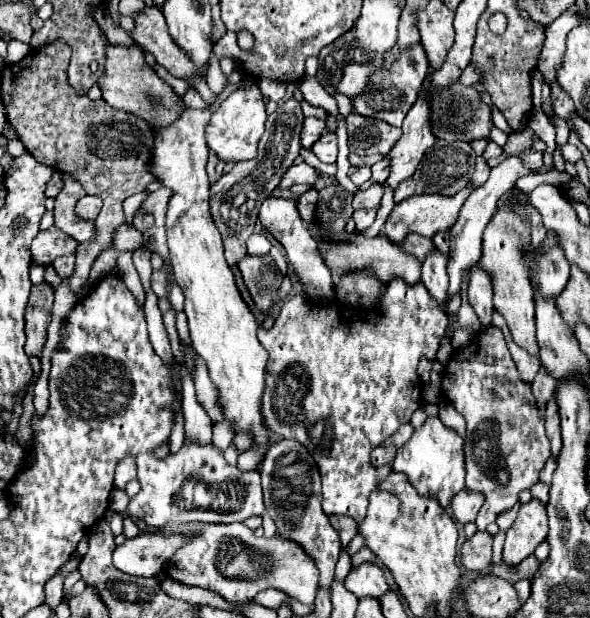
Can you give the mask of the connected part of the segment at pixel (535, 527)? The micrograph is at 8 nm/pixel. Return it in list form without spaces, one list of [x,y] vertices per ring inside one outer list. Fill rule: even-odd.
[[[539,499],[521,505],[515,523],[507,531],[503,545],[503,563],[519,565],[525,557],[533,555],[535,547],[547,537],[547,511]]]

